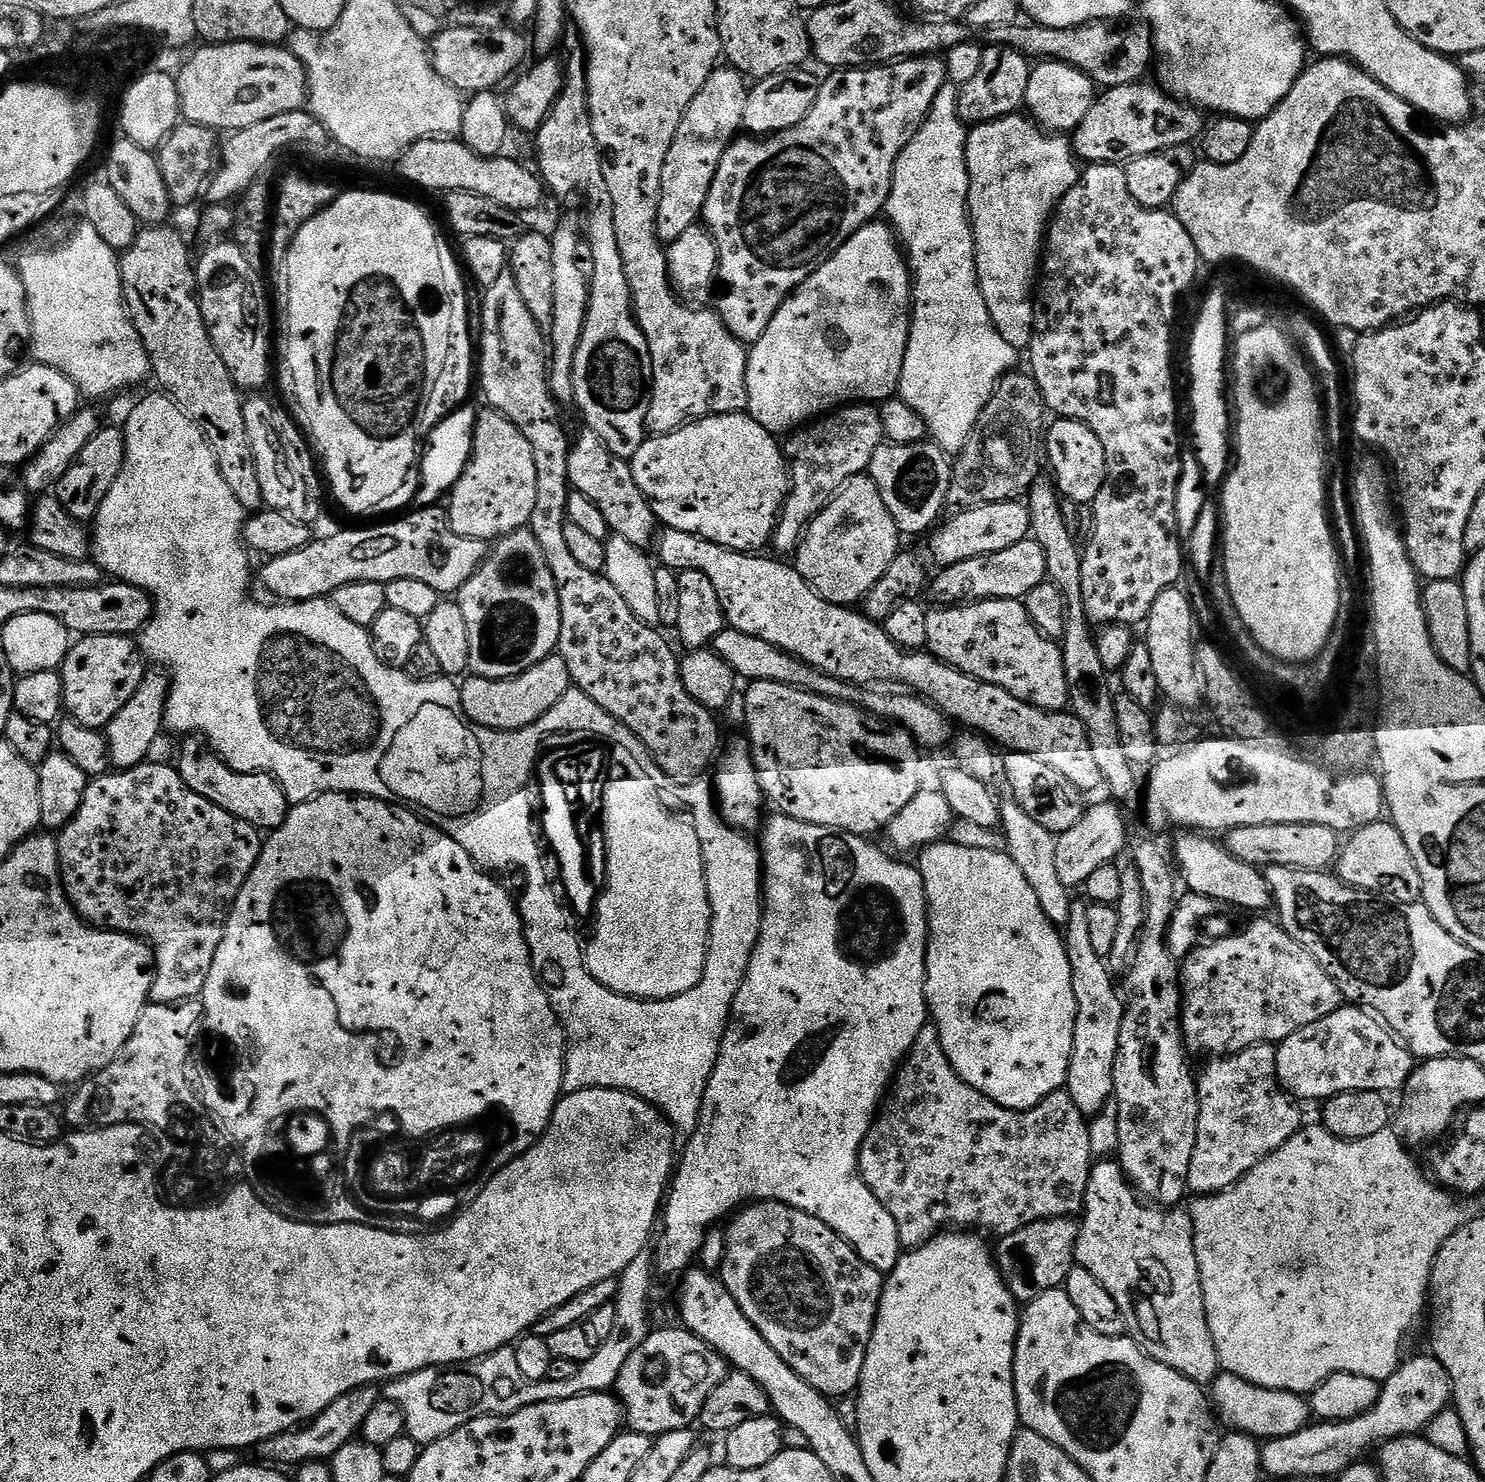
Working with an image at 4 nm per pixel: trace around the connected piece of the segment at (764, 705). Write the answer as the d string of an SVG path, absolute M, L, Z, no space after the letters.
M751 681L748 688L742 692L744 701L743 727L748 727L748 740L752 761L756 764L756 773L761 790L764 791L767 803L772 804L773 809L779 810L783 815L794 818L798 822L806 822L814 826L832 828L835 832L849 832L855 836L865 838L875 837L875 832L883 833L888 827L888 823L901 812L905 806L910 806L914 794L918 794L925 783L924 772L920 769L920 755L922 749L917 744L915 738L909 734L901 724L893 724L891 720L885 720L882 716L873 716L864 711L863 708L842 700L831 700L825 696L818 696L815 692L806 692L802 688L795 688L789 684L779 684L778 682L758 682Z

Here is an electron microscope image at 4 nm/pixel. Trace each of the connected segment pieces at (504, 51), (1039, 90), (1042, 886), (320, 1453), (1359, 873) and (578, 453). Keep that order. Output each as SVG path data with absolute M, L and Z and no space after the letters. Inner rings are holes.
M445 27L430 42L434 70L438 70L438 74L442 74L442 78L446 78L446 82L450 82L450 86L457 88L461 94L499 89L499 84L504 79L507 81L521 67L519 64L523 62L524 55L530 52L529 37L525 33L523 36L520 33L523 31L515 27L507 27L497 32L488 32L484 28Z
M1047 59L1032 69L1024 108L1041 128L1057 134L1072 134L1096 105L1097 95L1098 85L1085 72L1061 60Z
M1011 798L1001 803L1000 818L1004 836L1008 839L1008 857L1014 862L1014 866L1018 866L1018 870L1022 870L1026 882L1030 882L1030 890L1034 890L1046 918L1050 918L1050 922L1057 926L1067 924L1074 897L1069 888L1062 886L1062 878L1058 878L1056 836L1046 830L1046 826L1034 822L1034 818L1030 818L1030 814L1026 814L1026 810L1022 810L1022 806L1018 806L1018 802Z
M370 1384L350 1390L342 1394L342 1398L334 1398L334 1402L326 1406L326 1410L319 1412L308 1423L263 1440L258 1446L261 1456L259 1459L272 1466L284 1466L280 1464L299 1466L331 1461L332 1456L338 1454L338 1450L342 1450L342 1446L351 1444L357 1439L366 1418L370 1416L370 1410L374 1410L377 1399L377 1389Z
M1391 822L1367 824L1365 828L1352 832L1340 849L1334 872L1345 884L1372 892L1393 904L1417 903L1424 891L1418 866L1406 842L1402 842L1402 834Z
M584 430L577 440L575 437L571 441L568 450L568 483L575 491L586 494L586 498L590 498L590 502L594 502L598 510L602 510L602 518L606 518L609 529L615 535L621 536L627 542L632 542L634 546L643 550L653 547L658 536L658 521L652 512L648 496L642 494L638 482L634 482L631 463L625 457L615 456L609 448L605 448L602 438L598 438L598 434L594 434L591 430Z

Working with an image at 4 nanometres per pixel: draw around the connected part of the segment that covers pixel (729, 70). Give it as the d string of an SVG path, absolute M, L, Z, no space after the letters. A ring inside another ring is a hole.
M720 66L710 74L710 78L706 78L706 86L702 86L702 90L694 94L694 102L686 106L686 114L682 114L682 122L678 122L674 142L670 142L670 154L666 154L666 162L662 166L662 190L658 198L656 237L665 245L672 244L674 238L679 238L688 227L694 226L703 217L714 174L718 174L718 162L722 162L722 154L726 154L728 147L743 129L748 90L749 85L741 73L731 66Z

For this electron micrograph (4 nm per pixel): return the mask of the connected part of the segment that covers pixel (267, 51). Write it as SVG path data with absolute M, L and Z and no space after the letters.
M250 42L200 47L195 49L197 52L185 62L184 69L176 76L180 114L187 123L213 130L225 128L225 133L231 134L246 126L254 126L254 122L266 122L266 118L274 118L274 114L286 114L290 110L305 107L308 99L308 75L300 59L287 47Z

